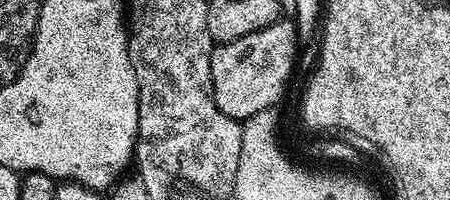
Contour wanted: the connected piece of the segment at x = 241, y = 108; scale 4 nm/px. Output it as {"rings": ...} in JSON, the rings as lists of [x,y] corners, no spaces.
{"rings":[[[282,17],[277,22],[259,29],[255,33],[247,33],[247,37],[239,37],[230,43],[217,43],[211,53],[211,81],[215,105],[227,117],[244,121],[268,107],[276,108],[285,86],[289,83],[289,74],[293,71],[293,58],[297,55],[297,24],[292,18]]]}

